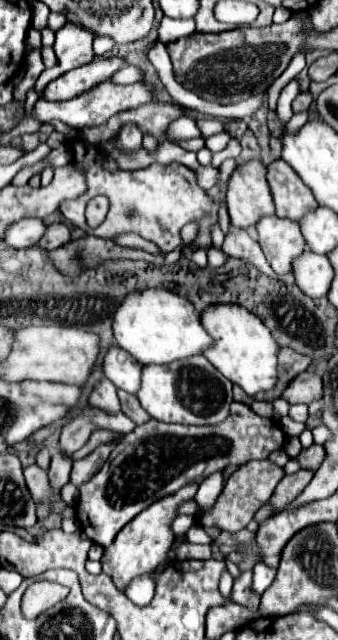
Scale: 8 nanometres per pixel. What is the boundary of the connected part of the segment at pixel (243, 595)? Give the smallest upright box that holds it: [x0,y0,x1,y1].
[230,570,262,620]

